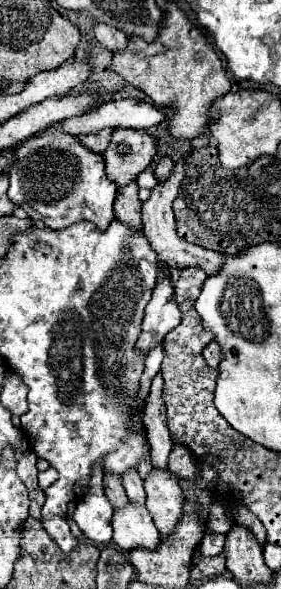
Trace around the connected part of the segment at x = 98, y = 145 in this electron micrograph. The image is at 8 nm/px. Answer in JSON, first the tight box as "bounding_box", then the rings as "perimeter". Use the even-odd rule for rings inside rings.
{"bounding_box":[79,129,111,155],"perimeter":[[[111,129],[99,131],[99,133],[95,133],[95,135],[83,135],[83,137],[79,137],[79,143],[81,143],[83,147],[87,147],[89,151],[101,155],[101,153],[107,149],[109,139],[111,139]]]}

